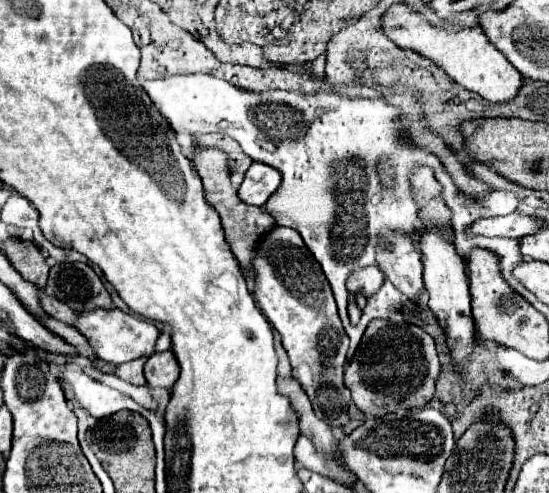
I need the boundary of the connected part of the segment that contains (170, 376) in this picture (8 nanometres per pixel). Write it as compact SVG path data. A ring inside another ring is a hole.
M172 350L156 352L144 364L144 376L150 388L170 390L174 382L178 380L178 374L180 374L180 368L178 368L178 362Z

